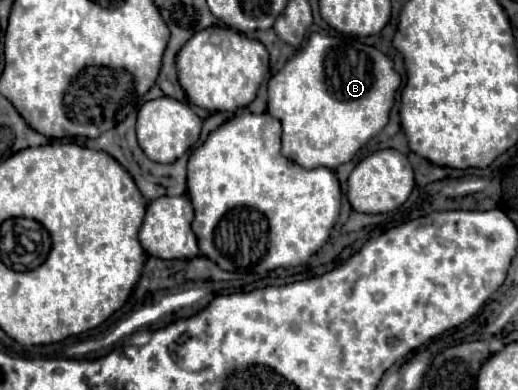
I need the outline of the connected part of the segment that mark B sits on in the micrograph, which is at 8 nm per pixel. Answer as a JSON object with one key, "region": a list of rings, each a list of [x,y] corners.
{"region":[[[312,33],[306,45],[268,81],[268,113],[282,123],[282,155],[296,161],[306,169],[328,167],[336,169],[348,163],[358,149],[362,149],[386,123],[390,107],[394,105],[396,91],[402,79],[394,71],[390,57],[376,47],[368,47],[346,37],[328,37]]]}

